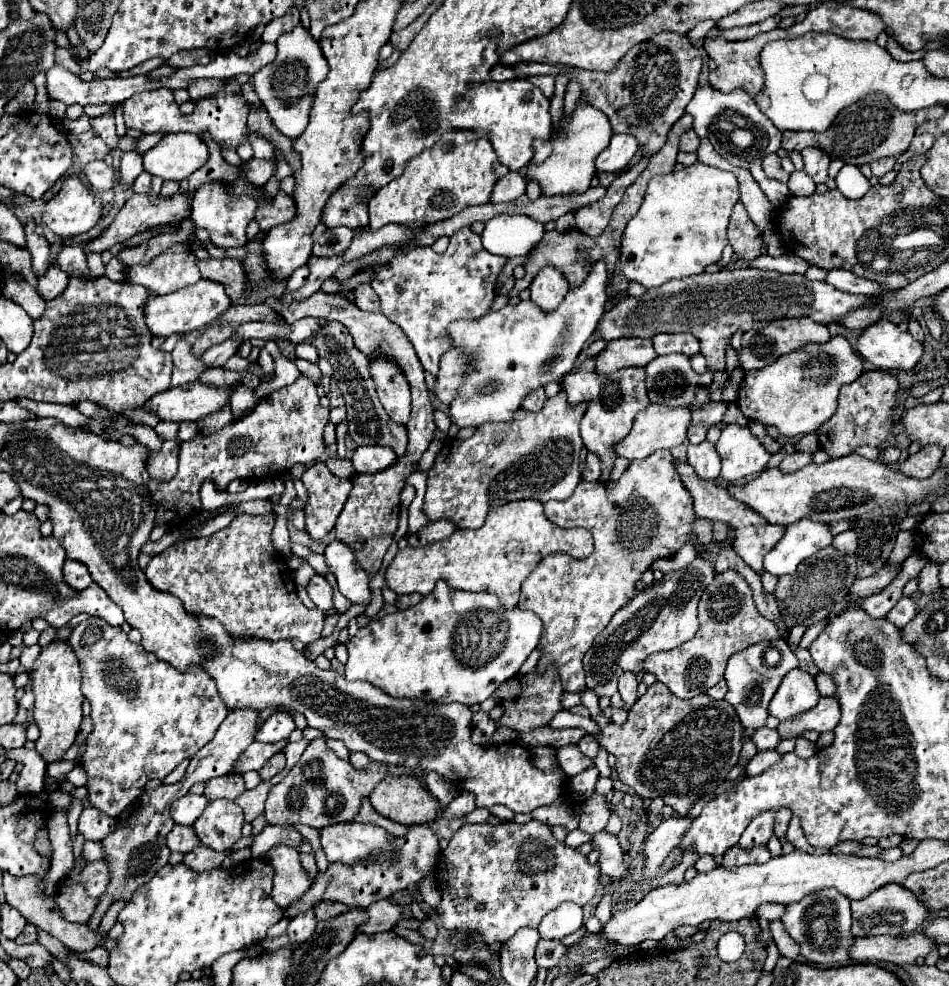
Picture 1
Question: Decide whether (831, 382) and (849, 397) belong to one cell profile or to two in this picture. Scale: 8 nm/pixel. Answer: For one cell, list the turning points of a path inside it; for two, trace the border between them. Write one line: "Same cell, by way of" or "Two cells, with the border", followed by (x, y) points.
Two cells, with the border (817, 431), (838, 409), (840, 390), (846, 384), (855, 382), (856, 378), (859, 378), (864, 371)

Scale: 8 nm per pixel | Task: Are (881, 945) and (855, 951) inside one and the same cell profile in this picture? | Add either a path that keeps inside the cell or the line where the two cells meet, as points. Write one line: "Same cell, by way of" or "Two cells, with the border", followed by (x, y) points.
Same cell, by way of (868, 950)

